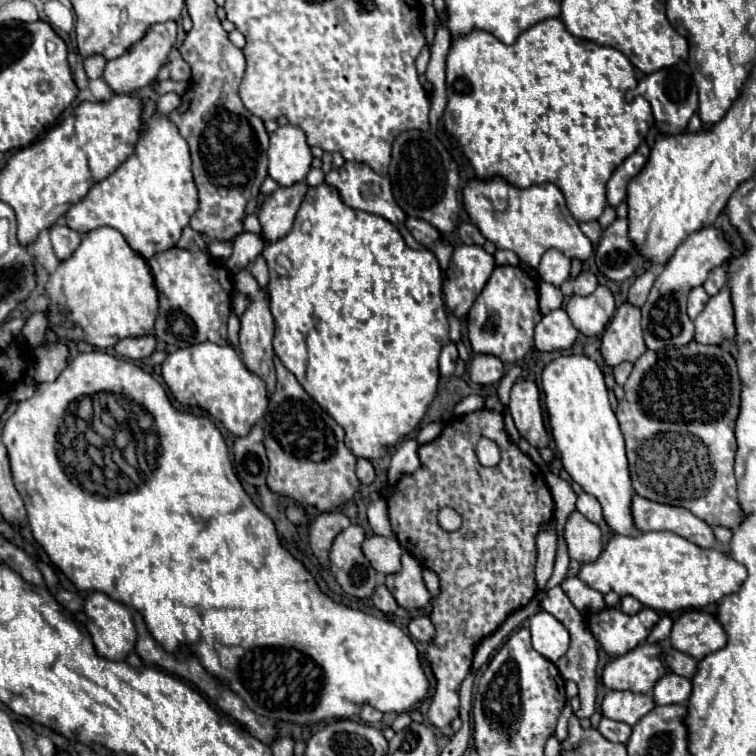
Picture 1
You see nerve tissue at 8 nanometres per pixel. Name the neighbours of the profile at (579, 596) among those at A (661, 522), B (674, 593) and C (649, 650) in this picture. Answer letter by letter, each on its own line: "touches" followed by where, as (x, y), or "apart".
A: apart
B: touches (589, 586)
C: apart

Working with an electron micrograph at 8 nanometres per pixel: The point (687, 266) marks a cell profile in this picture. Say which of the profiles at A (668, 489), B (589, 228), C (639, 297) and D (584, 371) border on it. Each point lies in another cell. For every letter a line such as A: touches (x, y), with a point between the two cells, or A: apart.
A: touches (670, 347)
B: apart
C: touches (650, 289)
D: apart

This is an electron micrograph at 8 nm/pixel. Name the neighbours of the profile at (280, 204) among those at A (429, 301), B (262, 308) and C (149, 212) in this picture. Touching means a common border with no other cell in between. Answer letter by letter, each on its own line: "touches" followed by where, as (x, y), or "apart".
A: touches (293, 220)
B: apart
C: apart

